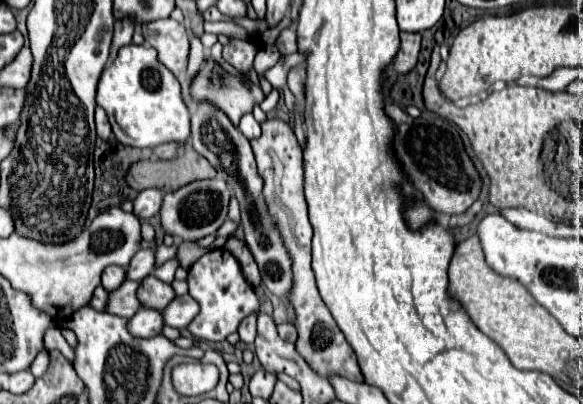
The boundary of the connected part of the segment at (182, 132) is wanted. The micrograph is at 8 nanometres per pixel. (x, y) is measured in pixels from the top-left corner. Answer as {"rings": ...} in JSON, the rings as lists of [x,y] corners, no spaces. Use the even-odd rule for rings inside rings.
{"rings":[[[126,44],[118,56],[106,64],[96,86],[96,102],[108,114],[114,136],[136,148],[154,148],[176,142],[180,148],[190,138],[190,112],[182,100],[180,82],[158,60],[158,52],[148,44]]]}

